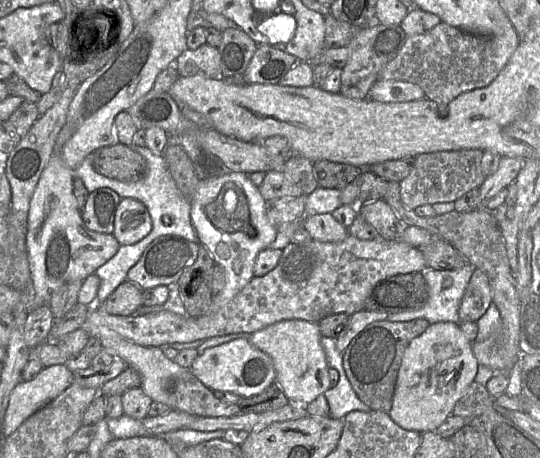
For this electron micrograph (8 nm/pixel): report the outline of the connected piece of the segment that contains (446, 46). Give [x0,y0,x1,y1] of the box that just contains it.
[378,21,519,103]

